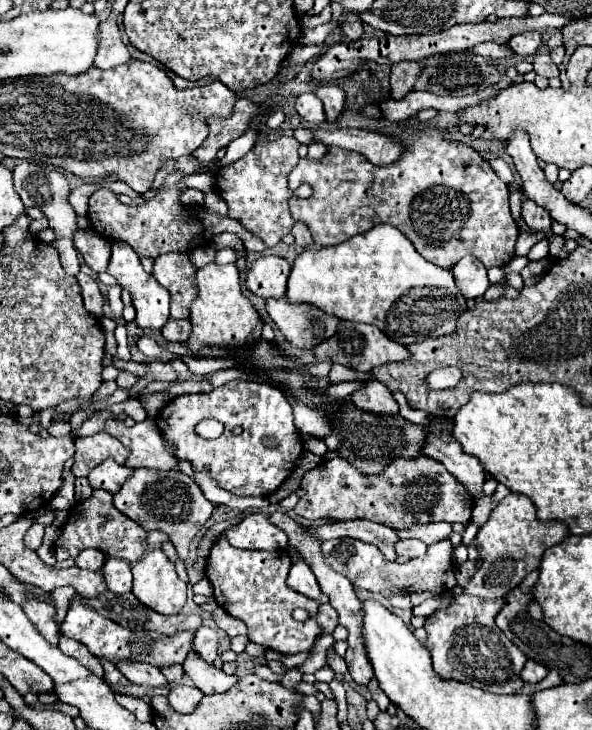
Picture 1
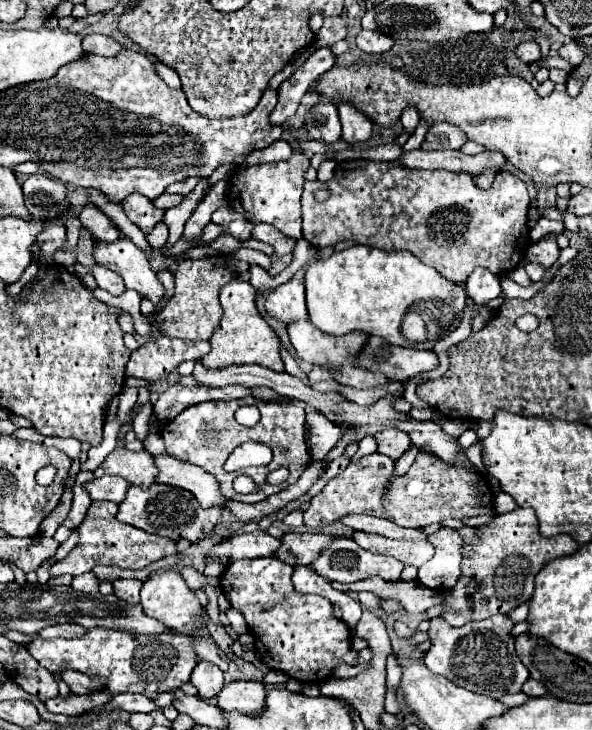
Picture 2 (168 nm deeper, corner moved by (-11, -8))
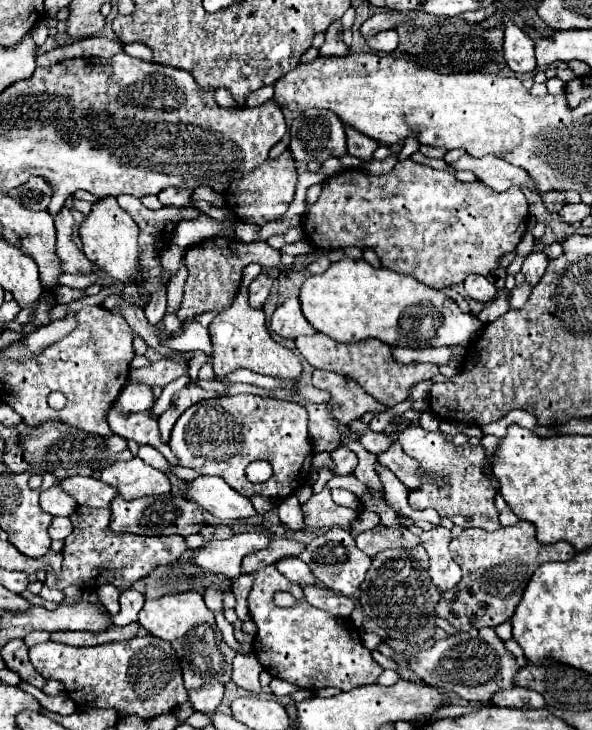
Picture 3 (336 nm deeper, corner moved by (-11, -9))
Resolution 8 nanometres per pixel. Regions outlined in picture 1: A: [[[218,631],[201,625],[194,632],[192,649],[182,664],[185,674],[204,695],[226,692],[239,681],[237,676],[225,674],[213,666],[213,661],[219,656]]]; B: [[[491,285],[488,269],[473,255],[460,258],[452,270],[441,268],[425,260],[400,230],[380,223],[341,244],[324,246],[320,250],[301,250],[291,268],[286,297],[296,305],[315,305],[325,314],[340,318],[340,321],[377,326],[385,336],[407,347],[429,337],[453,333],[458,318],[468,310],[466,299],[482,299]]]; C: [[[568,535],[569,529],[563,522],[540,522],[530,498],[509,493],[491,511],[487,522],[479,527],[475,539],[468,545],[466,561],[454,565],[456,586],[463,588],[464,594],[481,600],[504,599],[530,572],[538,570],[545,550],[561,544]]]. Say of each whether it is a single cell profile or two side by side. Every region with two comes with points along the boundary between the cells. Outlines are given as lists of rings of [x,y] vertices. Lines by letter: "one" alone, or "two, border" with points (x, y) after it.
A: two, border (192, 648), (199, 657), (212, 665)
B: two, border (452, 270), (455, 285), (465, 299)
C: one

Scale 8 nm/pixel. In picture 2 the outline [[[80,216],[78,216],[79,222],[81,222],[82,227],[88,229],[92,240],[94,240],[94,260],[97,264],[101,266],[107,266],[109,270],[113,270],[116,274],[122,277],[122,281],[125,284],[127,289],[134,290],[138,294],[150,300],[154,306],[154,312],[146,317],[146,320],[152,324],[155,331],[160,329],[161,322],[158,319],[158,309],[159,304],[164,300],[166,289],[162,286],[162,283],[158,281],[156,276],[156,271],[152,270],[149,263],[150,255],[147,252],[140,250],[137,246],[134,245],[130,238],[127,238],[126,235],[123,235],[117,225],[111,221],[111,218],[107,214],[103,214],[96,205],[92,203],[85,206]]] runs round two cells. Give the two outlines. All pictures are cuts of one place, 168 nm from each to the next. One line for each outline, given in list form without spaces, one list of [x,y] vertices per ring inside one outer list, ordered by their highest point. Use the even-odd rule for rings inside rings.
[[[90,203],[81,212],[77,219],[81,222],[82,227],[88,229],[95,243],[109,244],[116,242],[116,239],[121,237],[122,232],[117,229],[117,225],[96,205]]]
[[[122,234],[120,238],[116,239],[116,242],[113,241],[109,244],[95,243],[93,255],[97,264],[107,266],[109,270],[113,270],[113,272],[120,275],[127,289],[134,290],[138,292],[142,298],[150,300],[154,306],[154,312],[147,316],[146,320],[152,324],[155,331],[160,329],[161,322],[158,319],[158,311],[160,309],[158,309],[158,307],[159,304],[162,303],[162,300],[164,300],[166,289],[162,286],[162,283],[158,281],[156,271],[151,268],[149,253],[140,250],[130,238]]]

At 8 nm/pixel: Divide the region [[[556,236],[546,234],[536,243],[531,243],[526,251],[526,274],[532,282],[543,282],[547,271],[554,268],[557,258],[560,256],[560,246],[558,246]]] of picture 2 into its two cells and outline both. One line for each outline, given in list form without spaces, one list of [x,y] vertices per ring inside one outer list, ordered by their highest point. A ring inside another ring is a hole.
[[[554,233],[542,236],[536,243],[531,243],[526,251],[525,259],[529,262],[543,263],[543,266],[551,269],[554,268],[561,252],[560,246],[556,243]]]
[[[526,260],[526,274],[532,282],[543,282],[545,280],[545,274],[547,271],[551,270],[551,268],[547,266],[543,266],[543,263],[537,262],[529,262]]]

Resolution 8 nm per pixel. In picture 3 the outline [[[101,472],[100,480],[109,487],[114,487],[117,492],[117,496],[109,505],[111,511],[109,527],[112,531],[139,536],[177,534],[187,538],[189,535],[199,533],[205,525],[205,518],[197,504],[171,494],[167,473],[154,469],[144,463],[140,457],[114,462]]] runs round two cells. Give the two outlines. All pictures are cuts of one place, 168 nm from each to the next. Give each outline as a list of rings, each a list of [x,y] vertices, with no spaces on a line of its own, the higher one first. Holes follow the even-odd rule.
[[[138,456],[129,461],[114,462],[101,472],[100,480],[114,487],[117,496],[126,501],[171,494],[167,473],[154,469]]]
[[[173,494],[141,497],[133,501],[126,501],[116,496],[109,505],[111,517],[109,527],[118,533],[130,533],[139,536],[167,536],[167,535],[189,535],[199,533],[205,518],[201,509],[183,497]]]

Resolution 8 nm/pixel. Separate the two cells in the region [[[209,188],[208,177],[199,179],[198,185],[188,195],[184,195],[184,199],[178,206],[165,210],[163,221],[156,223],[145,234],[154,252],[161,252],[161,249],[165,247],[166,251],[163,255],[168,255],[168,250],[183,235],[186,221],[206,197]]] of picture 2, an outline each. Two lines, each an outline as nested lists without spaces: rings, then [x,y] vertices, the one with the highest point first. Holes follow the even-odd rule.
[[[208,177],[199,179],[198,185],[188,195],[184,195],[184,199],[178,206],[165,210],[163,221],[168,225],[169,240],[163,255],[168,255],[168,250],[181,238],[186,221],[190,219],[192,212],[196,210],[198,204],[206,197],[209,188]]]
[[[164,221],[158,222],[151,230],[145,234],[150,247],[154,249],[154,252],[161,252],[161,249],[167,246],[169,240],[168,225]]]

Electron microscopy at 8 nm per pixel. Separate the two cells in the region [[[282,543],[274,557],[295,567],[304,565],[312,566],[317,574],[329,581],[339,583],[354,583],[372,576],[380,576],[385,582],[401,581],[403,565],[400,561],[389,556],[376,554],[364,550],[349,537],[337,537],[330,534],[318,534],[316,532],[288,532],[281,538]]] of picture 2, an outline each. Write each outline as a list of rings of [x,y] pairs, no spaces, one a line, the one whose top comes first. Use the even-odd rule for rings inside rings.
[[[288,532],[281,538],[282,543],[274,557],[295,567],[312,566],[324,549],[337,540],[336,535],[316,532]]]
[[[349,536],[337,537],[337,540],[332,542],[331,546],[323,550],[320,558],[313,562],[313,568],[317,571],[317,574],[320,574],[326,580],[339,583],[359,582],[372,576],[380,576],[385,582],[392,583],[401,581],[400,573],[402,572],[403,565],[395,558],[364,550],[364,548],[358,546],[356,541]]]

